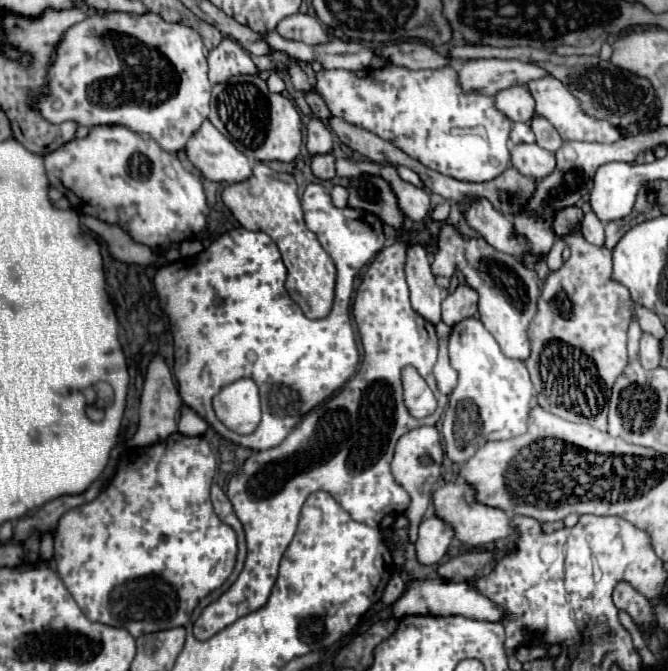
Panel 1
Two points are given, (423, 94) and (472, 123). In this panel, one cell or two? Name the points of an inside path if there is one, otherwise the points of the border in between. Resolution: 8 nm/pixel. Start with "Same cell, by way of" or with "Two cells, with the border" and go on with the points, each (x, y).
Same cell, by way of (448, 109)

